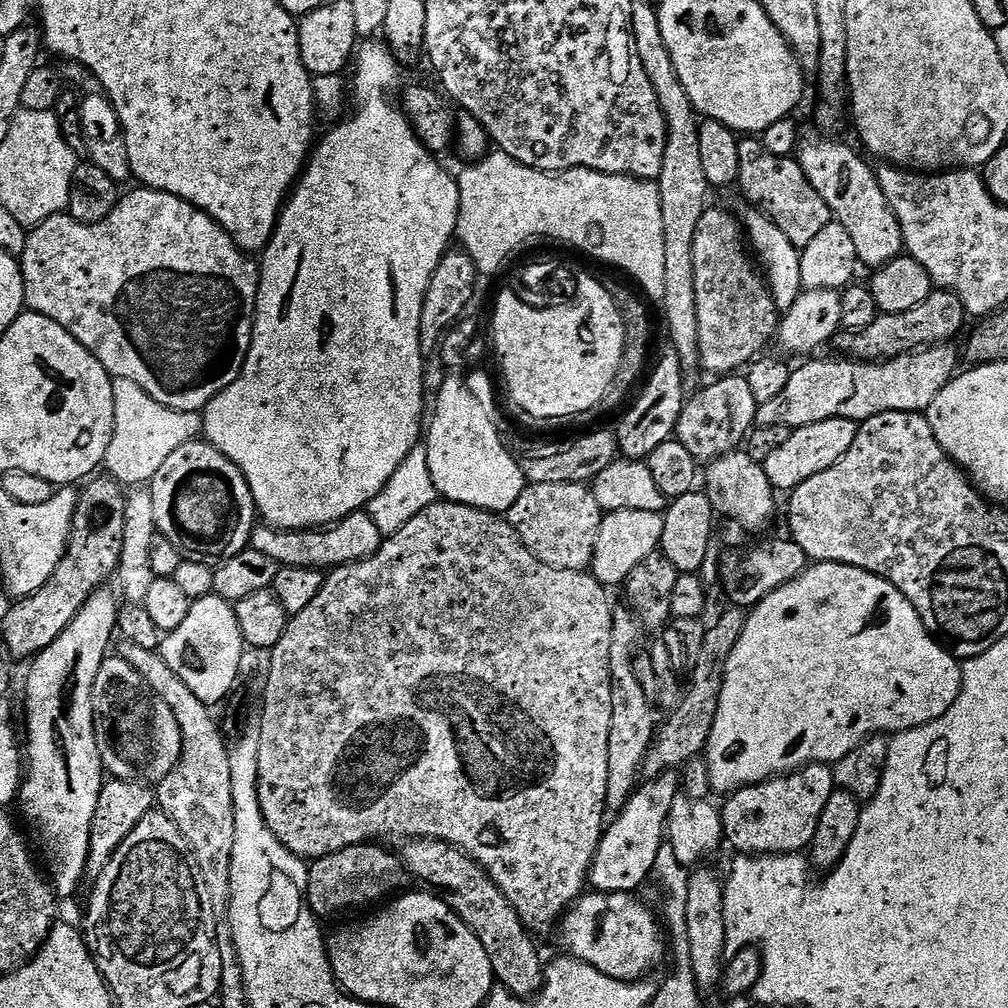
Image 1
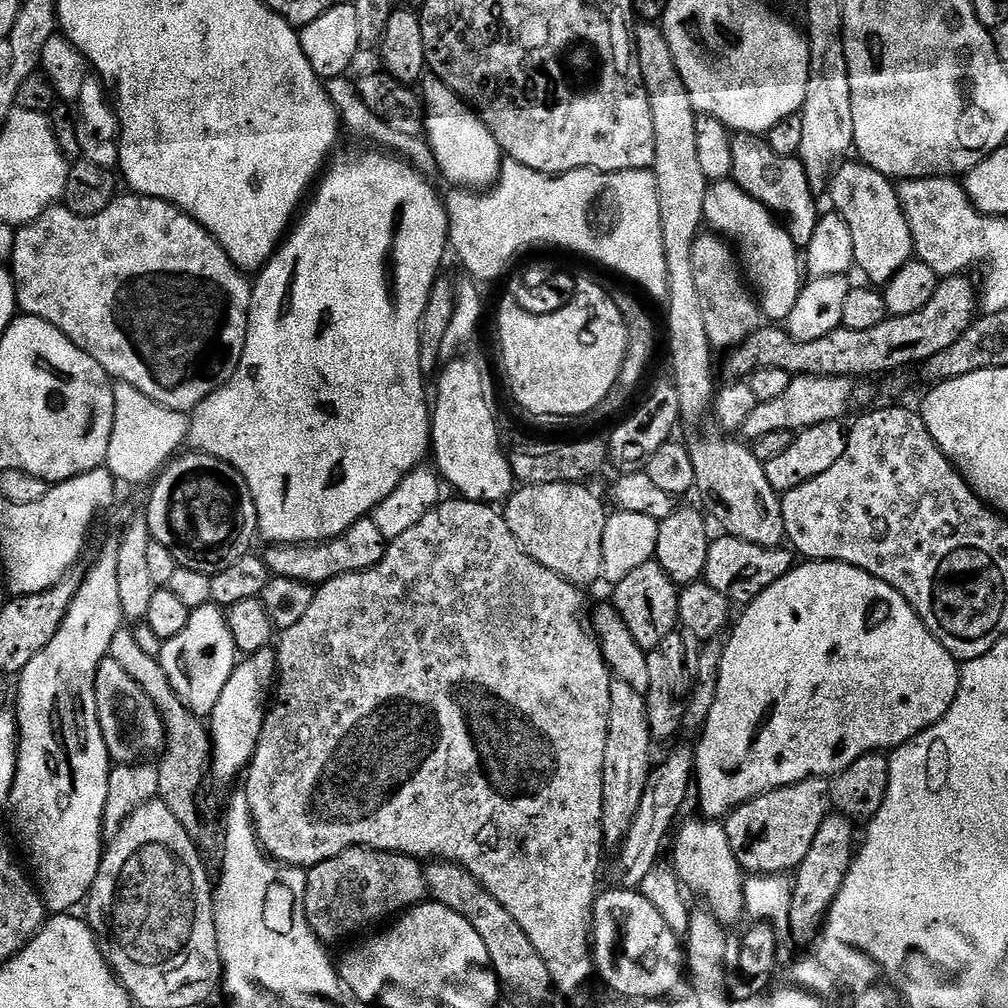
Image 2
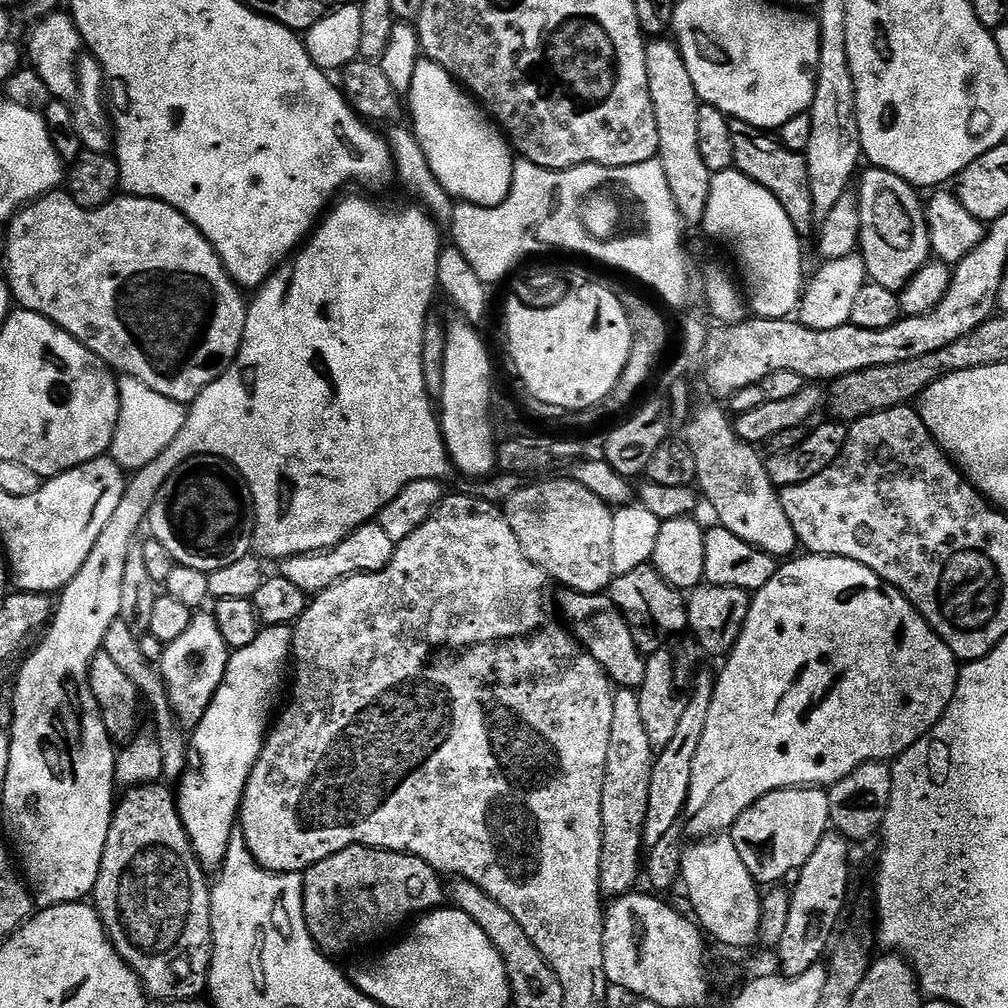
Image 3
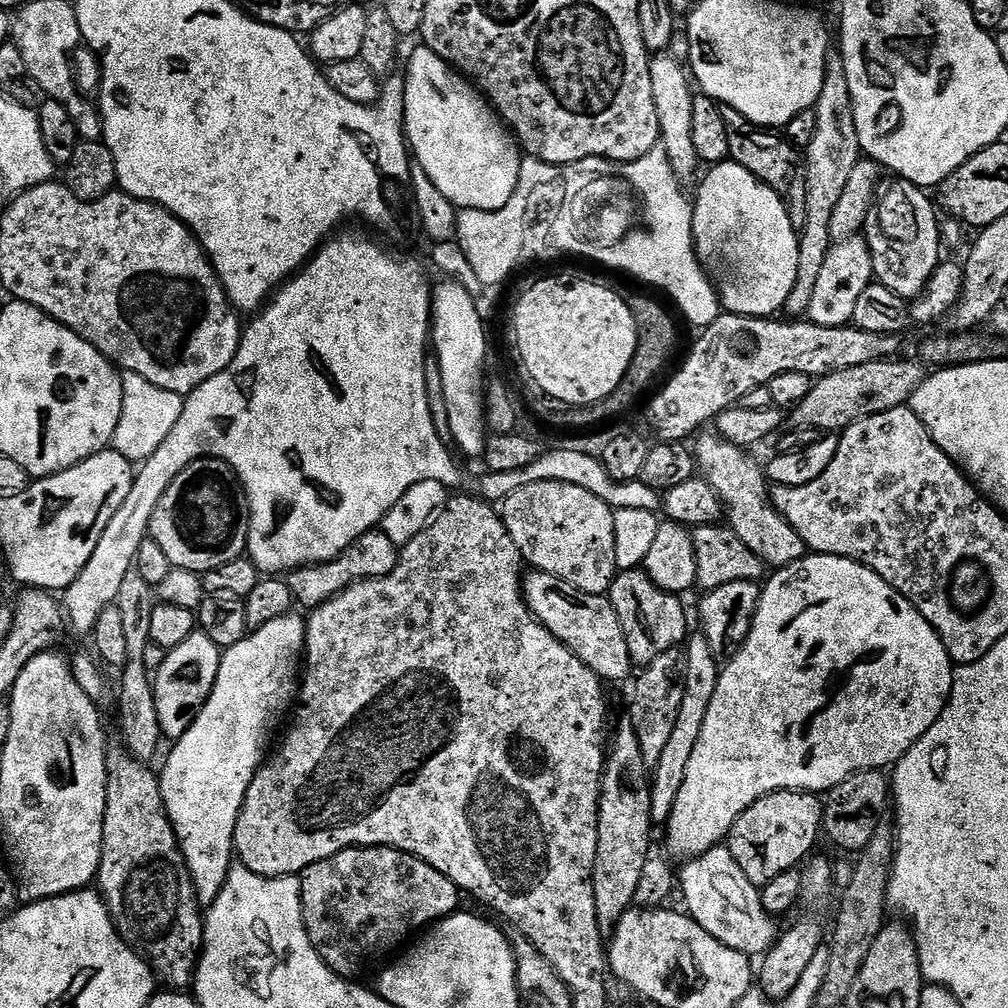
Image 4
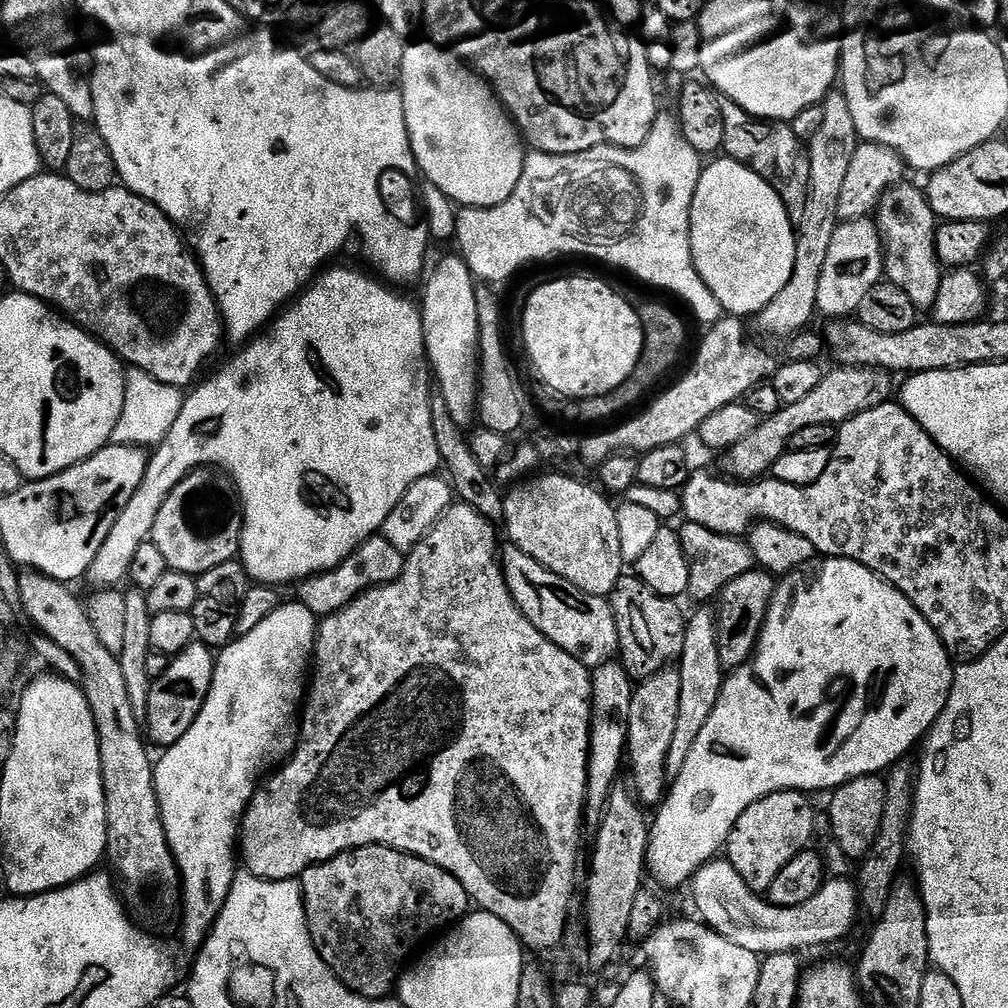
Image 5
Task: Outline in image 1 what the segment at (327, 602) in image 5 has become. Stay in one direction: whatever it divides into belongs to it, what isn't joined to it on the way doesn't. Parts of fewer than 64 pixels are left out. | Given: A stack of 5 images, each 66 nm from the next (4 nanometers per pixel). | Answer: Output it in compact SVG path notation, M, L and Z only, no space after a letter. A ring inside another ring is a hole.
M366 510L351 512L345 520L323 528L301 528L298 532L285 532L267 526L257 526L252 530L250 545L258 554L274 558L281 568L286 566L304 566L331 570L352 564L356 560L370 558L384 544L385 536L374 526L374 518Z

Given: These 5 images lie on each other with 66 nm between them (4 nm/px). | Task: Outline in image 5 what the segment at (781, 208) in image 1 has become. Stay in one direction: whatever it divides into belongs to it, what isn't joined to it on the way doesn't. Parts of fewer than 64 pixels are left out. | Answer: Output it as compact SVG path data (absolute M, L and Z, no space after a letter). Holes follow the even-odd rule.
M731 102L725 103L723 110L726 126L723 151L727 159L737 160L761 176L778 194L778 198L782 198L793 225L799 226L806 210L810 186L810 158L805 141L799 140L787 123L758 120Z

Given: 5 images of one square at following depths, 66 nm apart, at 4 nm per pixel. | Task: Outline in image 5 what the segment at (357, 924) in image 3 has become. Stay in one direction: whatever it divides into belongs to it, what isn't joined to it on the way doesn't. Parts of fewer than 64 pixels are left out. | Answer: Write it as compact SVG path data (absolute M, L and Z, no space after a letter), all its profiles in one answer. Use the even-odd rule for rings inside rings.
M381 844L352 848L326 862L310 866L299 877L298 883L304 893L304 913L310 938L322 962L330 966L332 973L350 991L371 1000L382 1000L393 995L402 969L409 963L408 955L415 950L419 940L432 935L435 937L439 928L451 929L470 912L466 890L454 874L434 866L421 856Z

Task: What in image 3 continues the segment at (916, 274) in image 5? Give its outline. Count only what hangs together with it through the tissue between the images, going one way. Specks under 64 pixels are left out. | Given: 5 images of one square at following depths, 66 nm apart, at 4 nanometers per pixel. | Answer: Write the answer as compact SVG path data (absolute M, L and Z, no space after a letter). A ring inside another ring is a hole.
M868 166L859 173L858 184L859 180L860 189L854 192L860 207L858 255L864 259L864 270L871 283L898 294L932 256L925 205L916 197L917 189L898 178L898 174Z

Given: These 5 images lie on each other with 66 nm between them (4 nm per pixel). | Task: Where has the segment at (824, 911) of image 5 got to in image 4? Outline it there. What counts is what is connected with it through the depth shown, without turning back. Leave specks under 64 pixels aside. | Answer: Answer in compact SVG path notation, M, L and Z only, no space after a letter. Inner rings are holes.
M727 846L711 848L706 854L687 861L678 872L678 892L684 895L683 907L706 934L718 938L726 946L746 953L749 958L763 957L776 942L778 927L773 913L762 906L760 888L734 862Z

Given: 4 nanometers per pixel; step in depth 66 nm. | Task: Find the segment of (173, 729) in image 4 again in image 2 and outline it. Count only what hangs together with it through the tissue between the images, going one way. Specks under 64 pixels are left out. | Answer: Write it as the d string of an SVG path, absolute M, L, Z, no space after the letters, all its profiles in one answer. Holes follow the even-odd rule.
M211 602L192 609L186 630L164 642L158 659L170 678L170 686L182 698L184 705L196 716L211 717L238 663L234 634L228 625L225 609Z

